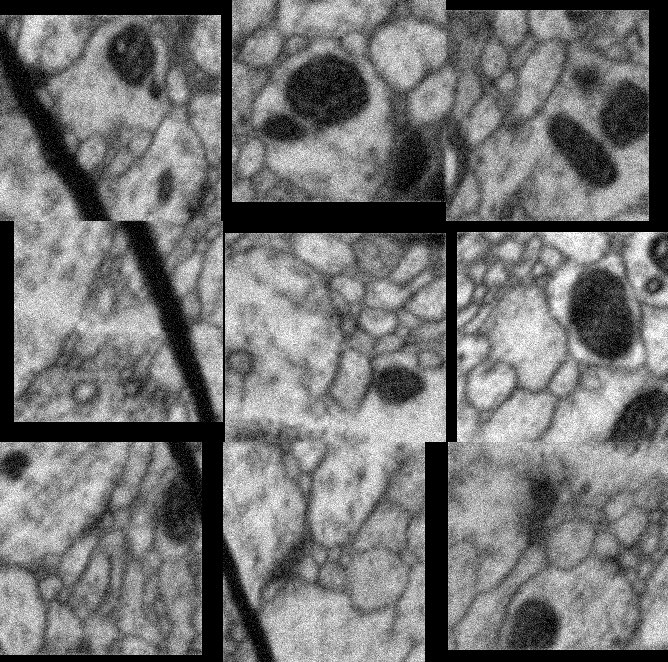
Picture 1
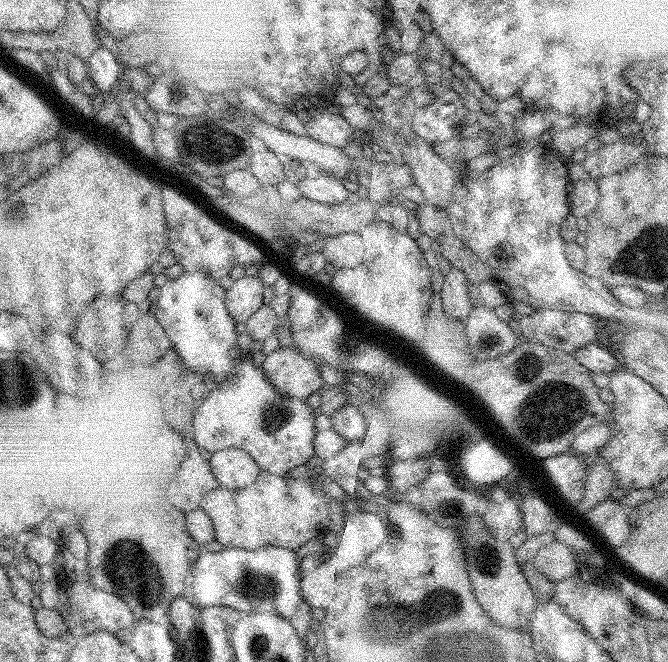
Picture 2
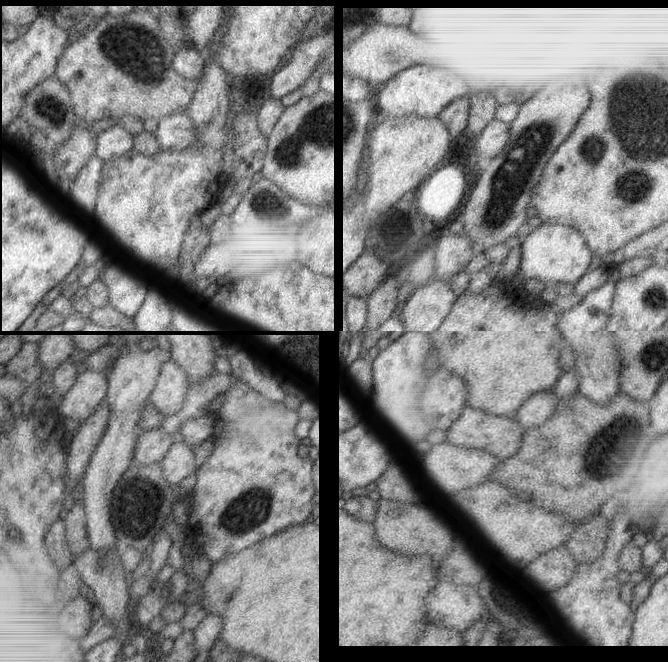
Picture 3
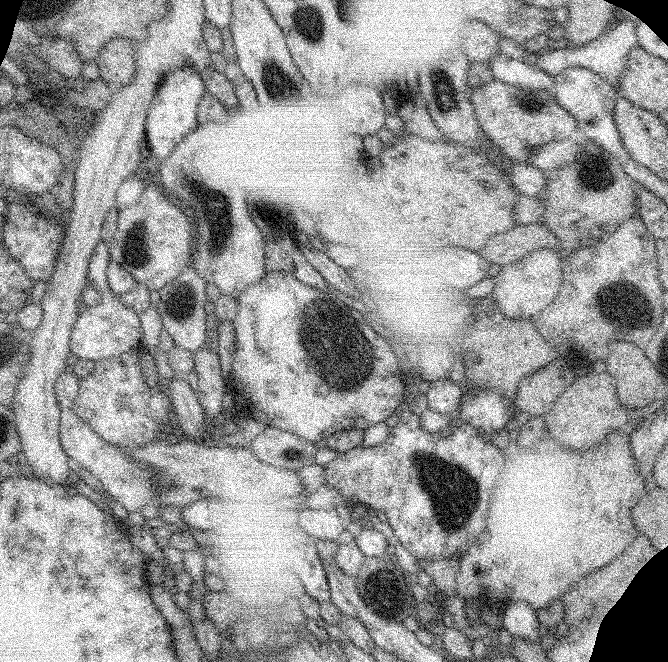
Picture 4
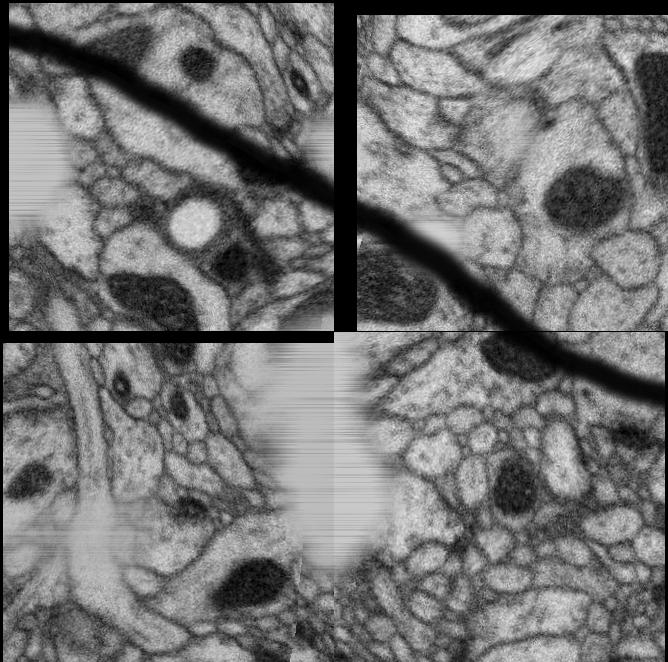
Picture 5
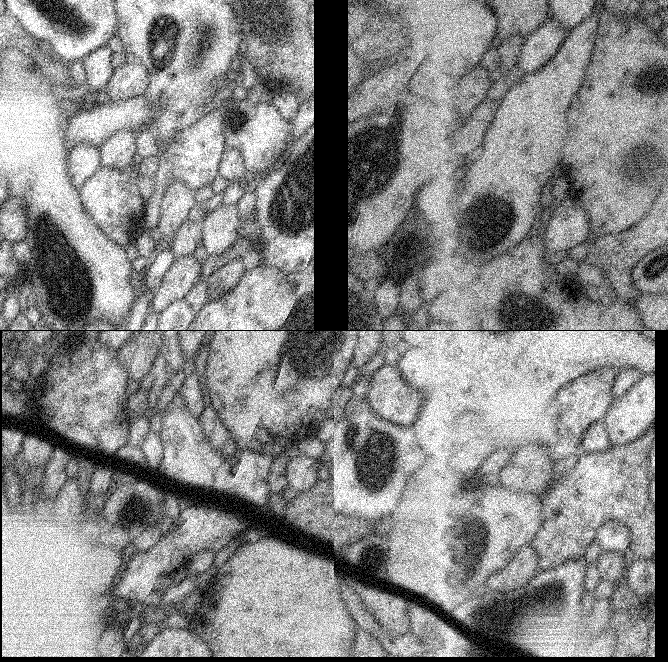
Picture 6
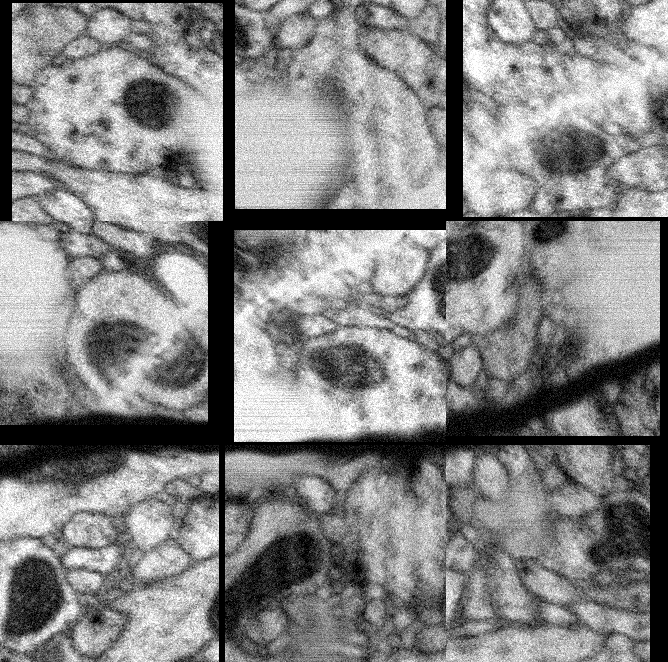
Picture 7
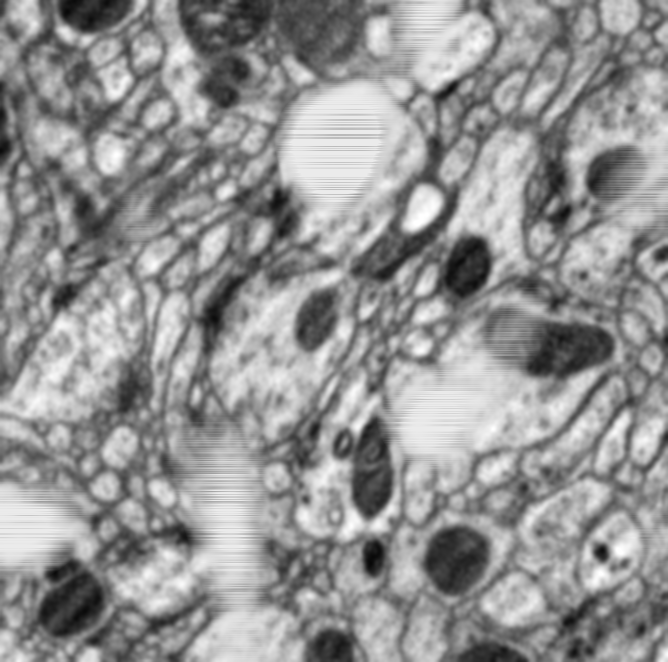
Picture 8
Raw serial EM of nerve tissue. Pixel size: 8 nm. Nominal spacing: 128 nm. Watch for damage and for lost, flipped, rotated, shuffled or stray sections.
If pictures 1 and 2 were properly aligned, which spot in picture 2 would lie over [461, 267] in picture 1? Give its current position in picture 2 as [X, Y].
[396, 450]

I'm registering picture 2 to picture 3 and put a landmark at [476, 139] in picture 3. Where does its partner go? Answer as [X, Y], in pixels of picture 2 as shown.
[515, 491]

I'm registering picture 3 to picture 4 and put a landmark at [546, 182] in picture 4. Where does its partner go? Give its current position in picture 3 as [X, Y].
[567, 423]

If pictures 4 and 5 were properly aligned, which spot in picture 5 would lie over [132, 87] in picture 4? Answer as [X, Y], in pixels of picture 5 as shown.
[27, 239]

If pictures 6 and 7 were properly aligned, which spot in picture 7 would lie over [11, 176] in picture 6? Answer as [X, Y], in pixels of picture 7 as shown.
[203, 624]

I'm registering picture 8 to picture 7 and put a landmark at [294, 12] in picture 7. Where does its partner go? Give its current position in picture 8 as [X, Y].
[655, 320]

